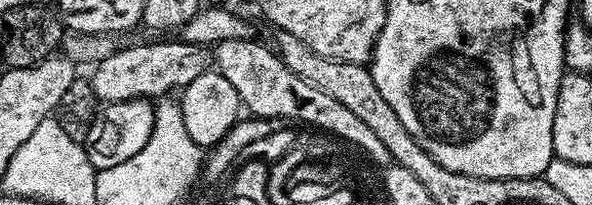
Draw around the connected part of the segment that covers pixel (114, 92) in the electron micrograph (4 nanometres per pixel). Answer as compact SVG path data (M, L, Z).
M176 37L165 39L168 39L165 43L136 43L133 47L121 46L113 55L95 64L93 71L96 72L90 75L90 82L92 93L97 100L101 104L131 99L152 101L157 97L167 96L164 95L167 91L175 92L190 85L194 77L202 77L202 73L213 70L214 55L207 46L186 43Z

